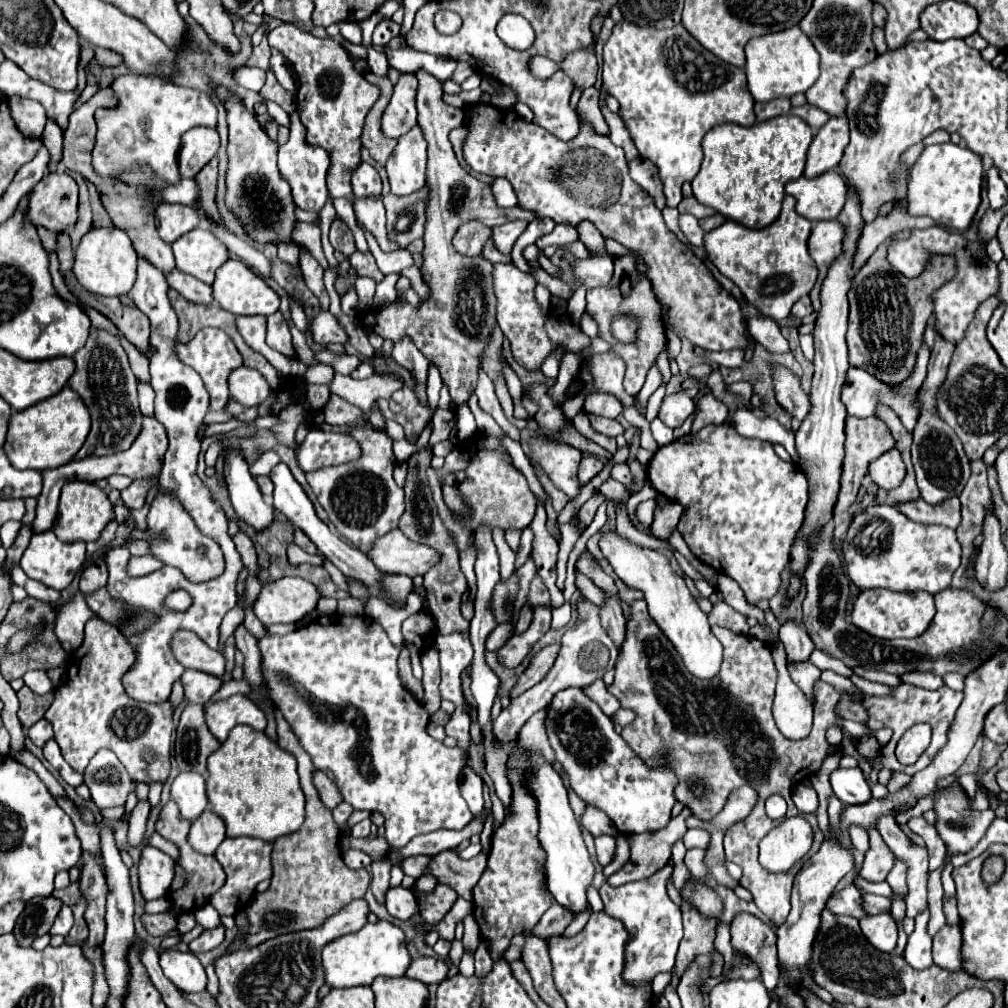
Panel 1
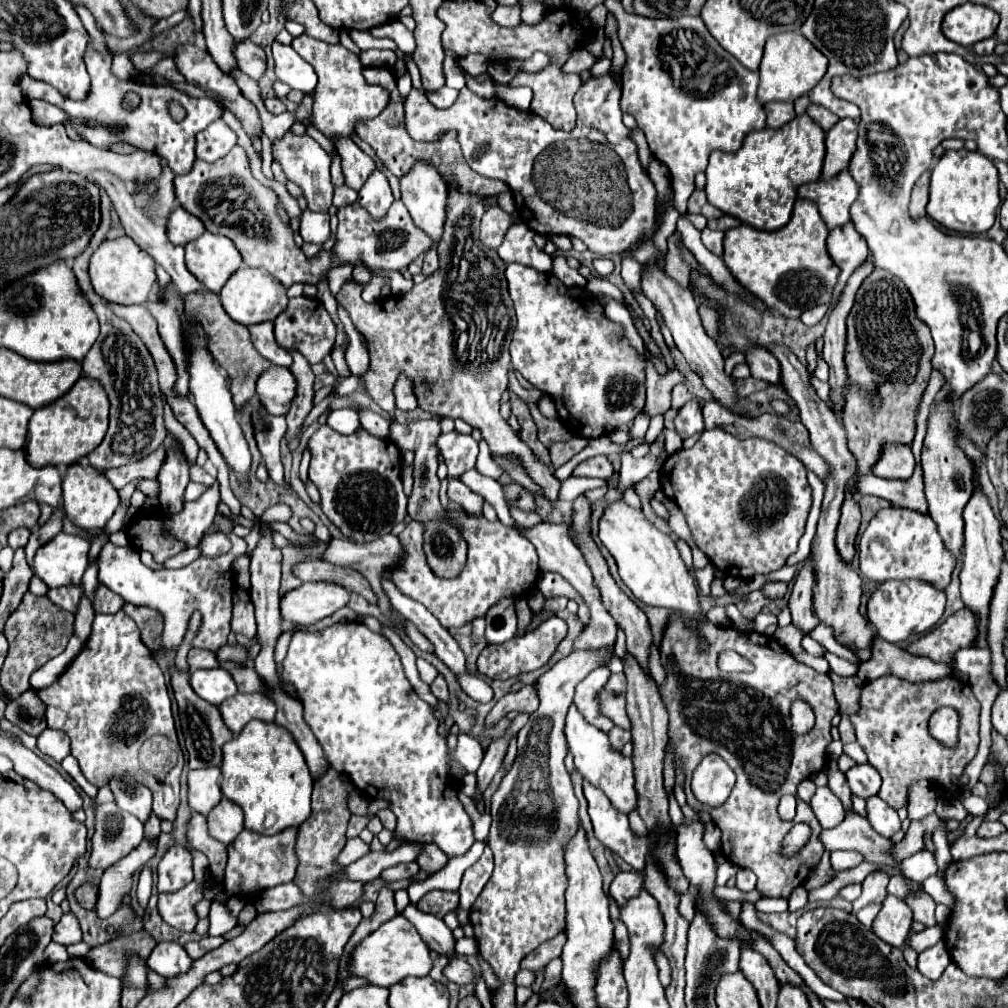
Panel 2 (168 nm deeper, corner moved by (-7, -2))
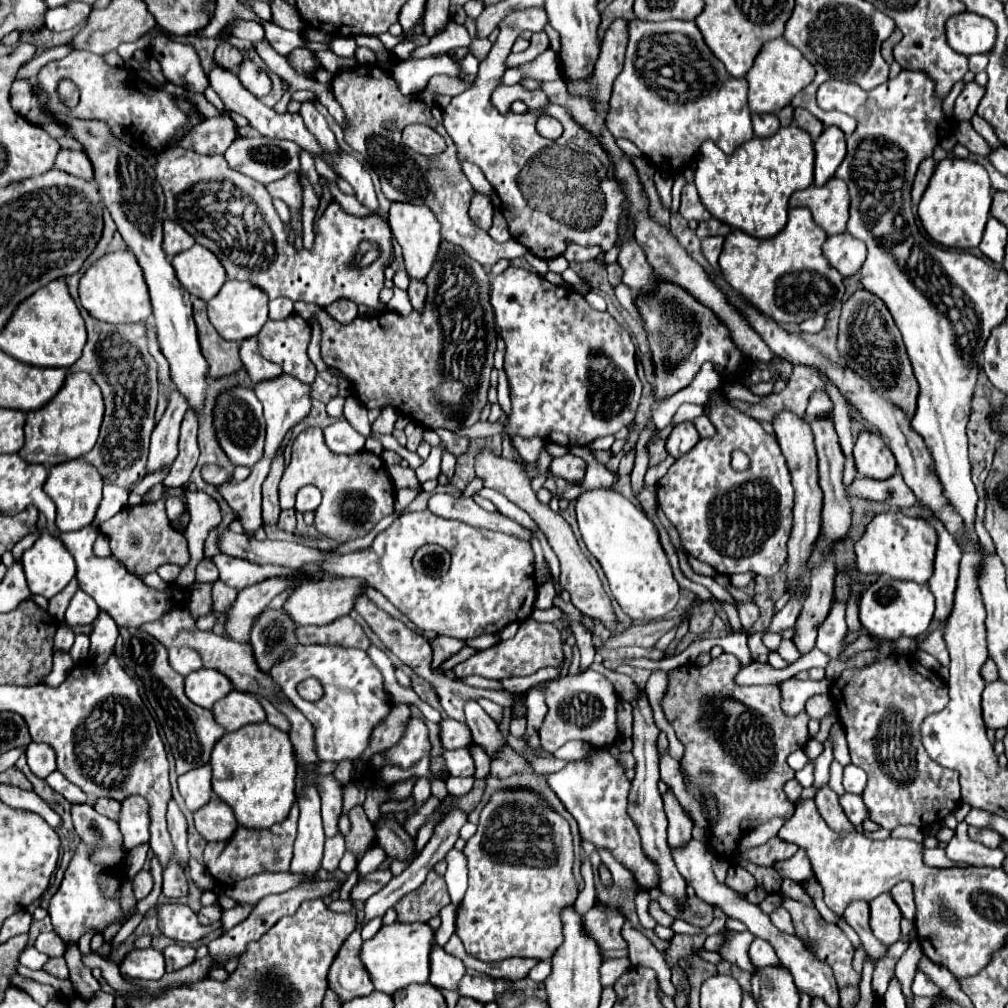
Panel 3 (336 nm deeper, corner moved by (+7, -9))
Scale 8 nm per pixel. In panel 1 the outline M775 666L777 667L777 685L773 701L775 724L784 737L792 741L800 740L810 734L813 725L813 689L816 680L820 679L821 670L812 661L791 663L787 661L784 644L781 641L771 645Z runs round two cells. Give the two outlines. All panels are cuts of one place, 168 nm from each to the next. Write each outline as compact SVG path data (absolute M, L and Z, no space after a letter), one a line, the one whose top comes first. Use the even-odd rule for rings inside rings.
M779 641L773 643L771 648L778 671L773 701L775 724L784 737L792 741L800 740L810 734L812 729L813 703L790 679L784 644Z
M786 661L786 669L792 682L806 694L810 701L813 701L813 689L816 680L820 679L821 670L812 664L812 661L791 663Z

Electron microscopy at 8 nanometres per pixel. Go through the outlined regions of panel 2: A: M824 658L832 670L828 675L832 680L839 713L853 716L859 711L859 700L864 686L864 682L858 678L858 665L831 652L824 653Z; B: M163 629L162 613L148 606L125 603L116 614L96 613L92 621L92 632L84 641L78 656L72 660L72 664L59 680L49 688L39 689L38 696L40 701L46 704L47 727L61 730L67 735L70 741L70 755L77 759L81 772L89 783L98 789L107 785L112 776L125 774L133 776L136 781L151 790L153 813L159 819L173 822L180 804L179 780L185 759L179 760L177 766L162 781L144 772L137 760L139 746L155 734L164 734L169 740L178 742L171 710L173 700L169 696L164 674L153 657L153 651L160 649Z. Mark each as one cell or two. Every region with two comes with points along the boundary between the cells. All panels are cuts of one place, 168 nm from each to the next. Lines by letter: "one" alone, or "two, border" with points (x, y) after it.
A: two, border (832, 672), (835, 671), (844, 676), (857, 676)
B: two, border (121, 611), (128, 615), (137, 625), (139, 636), (142, 640), (150, 648), (154, 649)

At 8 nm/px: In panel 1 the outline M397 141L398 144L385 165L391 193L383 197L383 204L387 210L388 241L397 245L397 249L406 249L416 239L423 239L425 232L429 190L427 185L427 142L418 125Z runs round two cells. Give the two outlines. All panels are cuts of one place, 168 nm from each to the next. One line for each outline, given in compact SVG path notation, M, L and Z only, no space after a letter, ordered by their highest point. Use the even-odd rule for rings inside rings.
M418 125L397 141L385 169L391 194L407 197L427 185L427 142Z
M425 185L419 193L409 194L407 197L391 193L383 197L387 210L388 241L397 245L397 249L406 249L416 239L423 239L428 190L428 185Z

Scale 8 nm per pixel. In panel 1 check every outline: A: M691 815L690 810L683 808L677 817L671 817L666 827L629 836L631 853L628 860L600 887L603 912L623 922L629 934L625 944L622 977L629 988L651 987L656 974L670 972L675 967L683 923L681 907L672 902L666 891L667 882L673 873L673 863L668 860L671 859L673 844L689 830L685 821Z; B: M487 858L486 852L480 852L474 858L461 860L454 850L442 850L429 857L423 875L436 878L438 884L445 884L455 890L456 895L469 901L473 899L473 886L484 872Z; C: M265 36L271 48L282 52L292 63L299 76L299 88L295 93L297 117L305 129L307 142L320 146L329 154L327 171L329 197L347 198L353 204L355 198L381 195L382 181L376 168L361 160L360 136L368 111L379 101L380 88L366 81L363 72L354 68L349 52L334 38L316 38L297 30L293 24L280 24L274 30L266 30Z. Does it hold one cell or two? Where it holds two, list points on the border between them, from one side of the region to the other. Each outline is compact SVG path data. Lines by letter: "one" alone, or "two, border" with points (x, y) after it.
A: two, border (668, 863), (642, 880), (629, 881), (617, 886), (609, 885), (607, 882)
B: one
C: two, border (362, 160), (352, 171), (350, 179), (351, 192), (355, 197)

